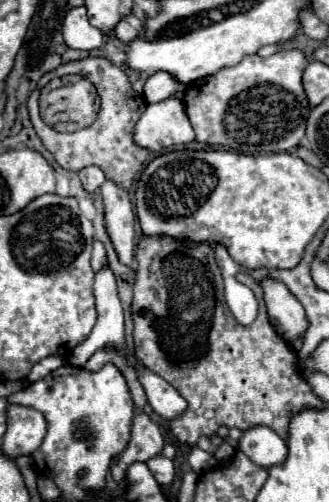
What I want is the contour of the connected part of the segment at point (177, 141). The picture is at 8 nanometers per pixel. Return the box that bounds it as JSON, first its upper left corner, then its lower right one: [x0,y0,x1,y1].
[134,100,194,152]

